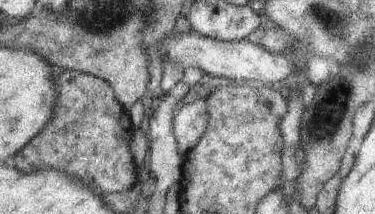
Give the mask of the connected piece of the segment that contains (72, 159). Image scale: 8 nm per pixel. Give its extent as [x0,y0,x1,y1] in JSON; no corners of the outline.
[17,70,138,193]

